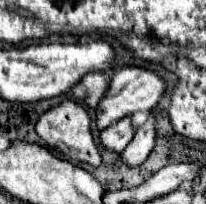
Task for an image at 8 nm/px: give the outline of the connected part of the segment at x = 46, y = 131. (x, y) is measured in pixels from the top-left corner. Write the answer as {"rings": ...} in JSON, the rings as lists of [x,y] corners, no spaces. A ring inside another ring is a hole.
{"rings":[[[66,100],[58,108],[52,108],[46,114],[42,114],[40,120],[36,122],[36,132],[46,142],[46,146],[54,148],[66,160],[86,162],[92,168],[98,168],[100,162],[102,162],[98,146],[94,144],[94,138],[90,134],[90,116],[86,114],[84,106],[78,104],[78,102],[74,102],[74,100]]]}

